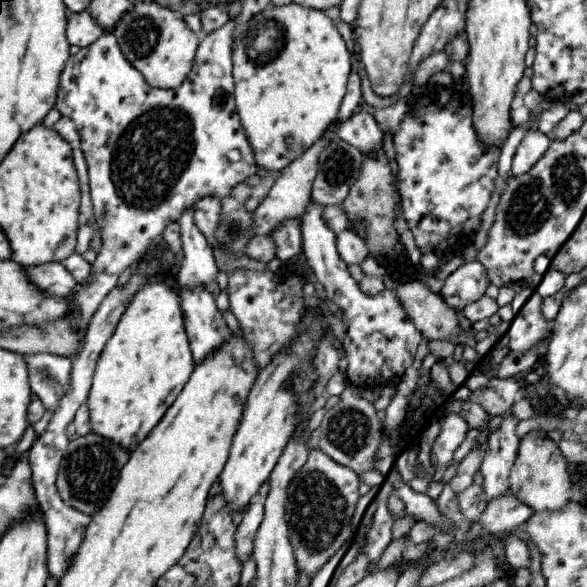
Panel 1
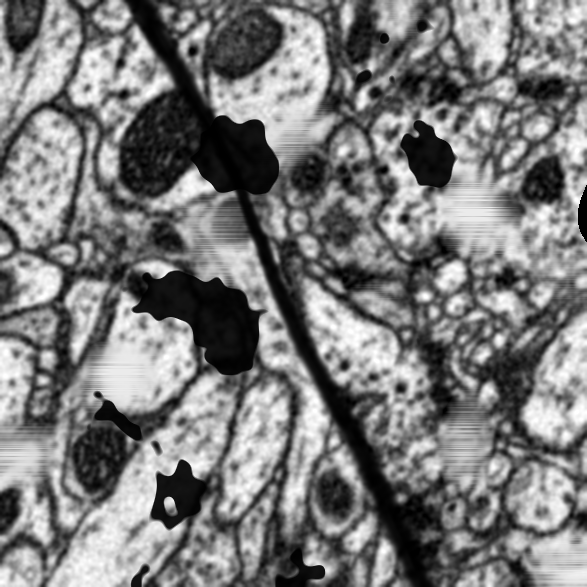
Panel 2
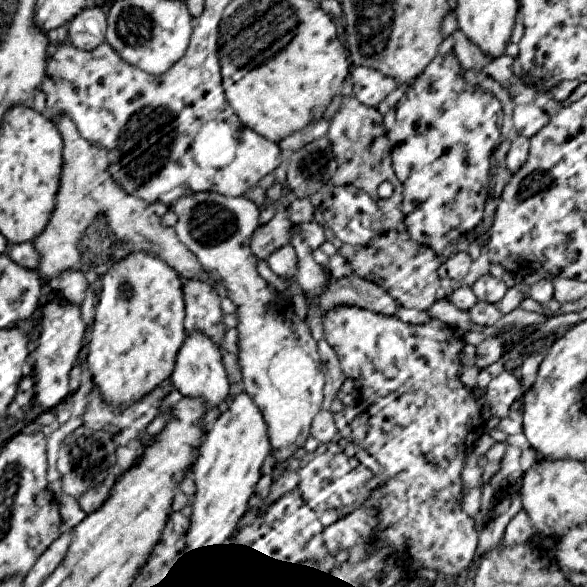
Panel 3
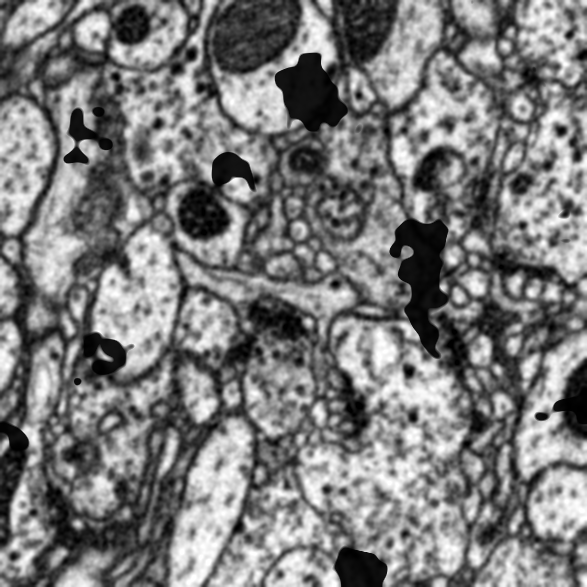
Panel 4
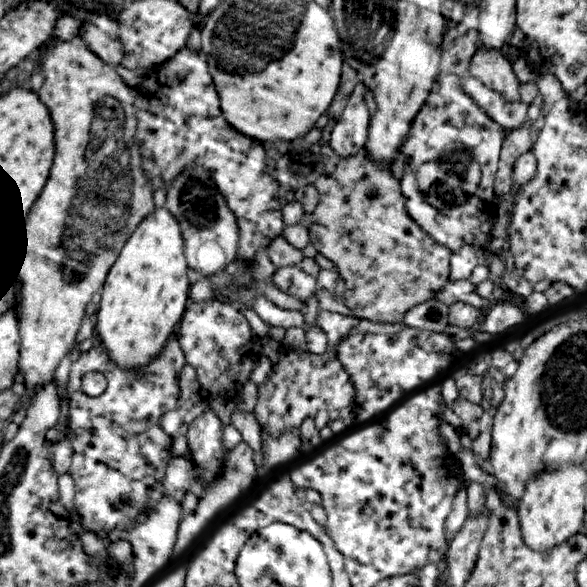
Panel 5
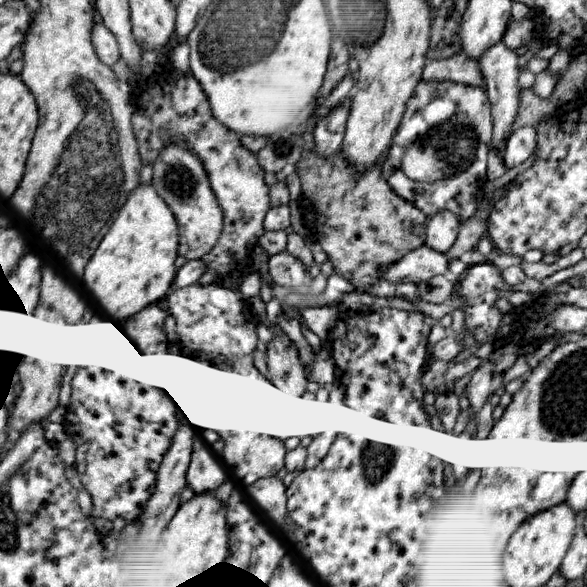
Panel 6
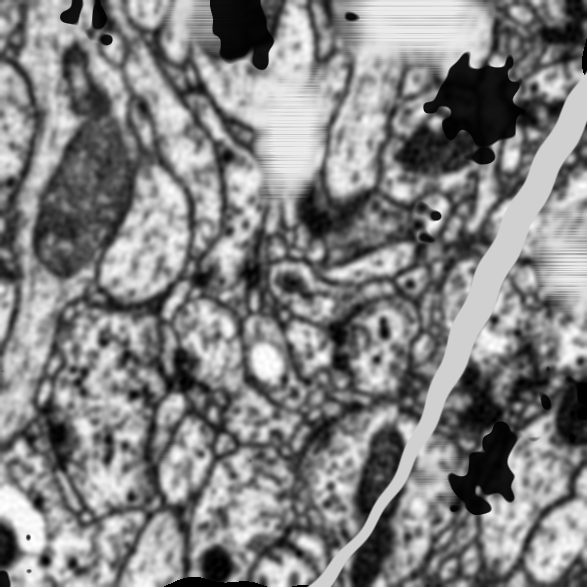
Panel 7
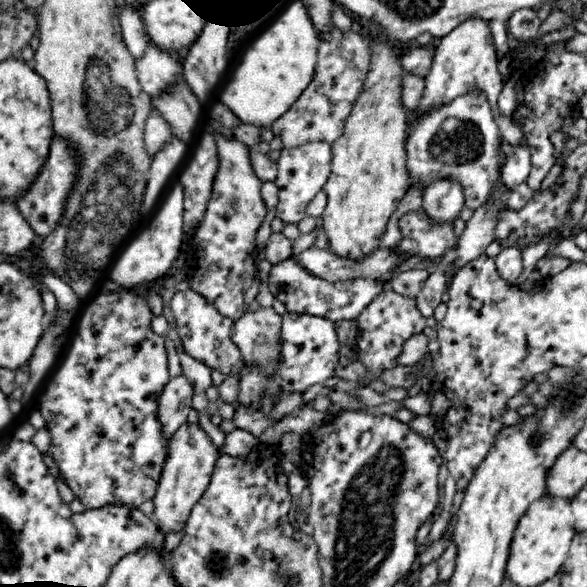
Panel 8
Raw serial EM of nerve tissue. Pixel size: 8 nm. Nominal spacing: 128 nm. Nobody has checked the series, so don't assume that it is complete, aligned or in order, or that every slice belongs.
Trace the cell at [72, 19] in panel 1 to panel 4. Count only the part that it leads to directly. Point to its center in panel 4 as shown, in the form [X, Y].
[91, 33]

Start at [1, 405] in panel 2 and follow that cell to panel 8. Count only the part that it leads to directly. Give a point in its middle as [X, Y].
[7, 344]

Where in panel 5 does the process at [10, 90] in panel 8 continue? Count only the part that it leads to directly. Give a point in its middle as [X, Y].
[8, 162]

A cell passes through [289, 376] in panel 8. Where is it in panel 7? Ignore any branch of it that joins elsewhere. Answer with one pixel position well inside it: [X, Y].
[314, 348]

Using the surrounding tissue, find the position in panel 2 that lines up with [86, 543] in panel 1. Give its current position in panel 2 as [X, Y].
[88, 535]

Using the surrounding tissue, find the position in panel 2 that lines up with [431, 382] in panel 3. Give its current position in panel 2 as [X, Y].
[415, 390]

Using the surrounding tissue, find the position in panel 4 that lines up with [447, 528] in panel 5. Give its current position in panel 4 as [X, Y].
[453, 536]

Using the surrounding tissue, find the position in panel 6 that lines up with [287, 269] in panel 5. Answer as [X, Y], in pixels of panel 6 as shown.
[275, 250]

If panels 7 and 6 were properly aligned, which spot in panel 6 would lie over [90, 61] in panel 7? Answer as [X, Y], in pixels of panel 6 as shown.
[93, 66]

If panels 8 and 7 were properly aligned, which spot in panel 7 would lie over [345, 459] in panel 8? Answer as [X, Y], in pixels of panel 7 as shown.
[347, 462]

